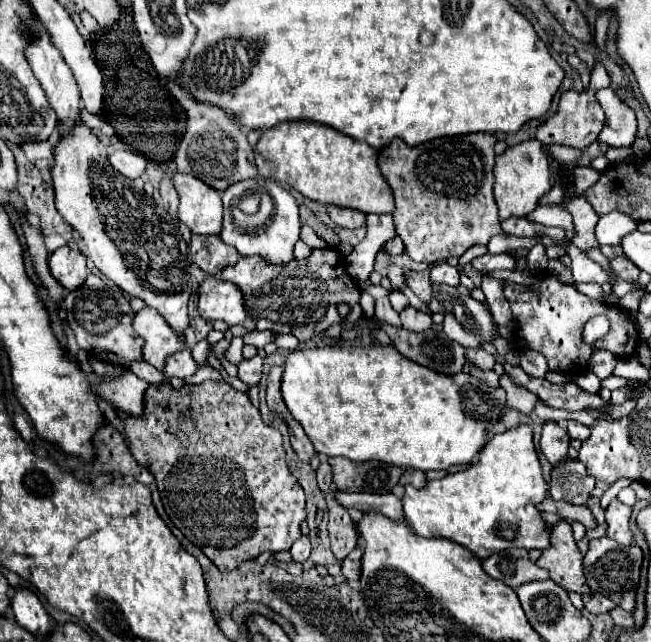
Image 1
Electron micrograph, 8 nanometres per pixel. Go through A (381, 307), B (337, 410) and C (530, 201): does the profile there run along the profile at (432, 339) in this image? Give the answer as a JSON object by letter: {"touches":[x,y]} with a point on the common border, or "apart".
{"A":{"touches":[389,323]},"B":{"touches":[423,365]},"C":"apart"}

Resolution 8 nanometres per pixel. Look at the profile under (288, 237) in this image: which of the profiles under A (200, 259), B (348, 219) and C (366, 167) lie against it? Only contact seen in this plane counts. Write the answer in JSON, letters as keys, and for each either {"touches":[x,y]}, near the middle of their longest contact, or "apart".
{"A":{"touches":[230,245]},"B":"apart","C":{"touches":[274,180]}}

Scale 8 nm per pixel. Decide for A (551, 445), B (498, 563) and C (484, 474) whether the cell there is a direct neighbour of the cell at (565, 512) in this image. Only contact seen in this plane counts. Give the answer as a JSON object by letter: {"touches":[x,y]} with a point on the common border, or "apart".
{"A":"apart","B":"apart","C":{"touches":[538,503]}}

